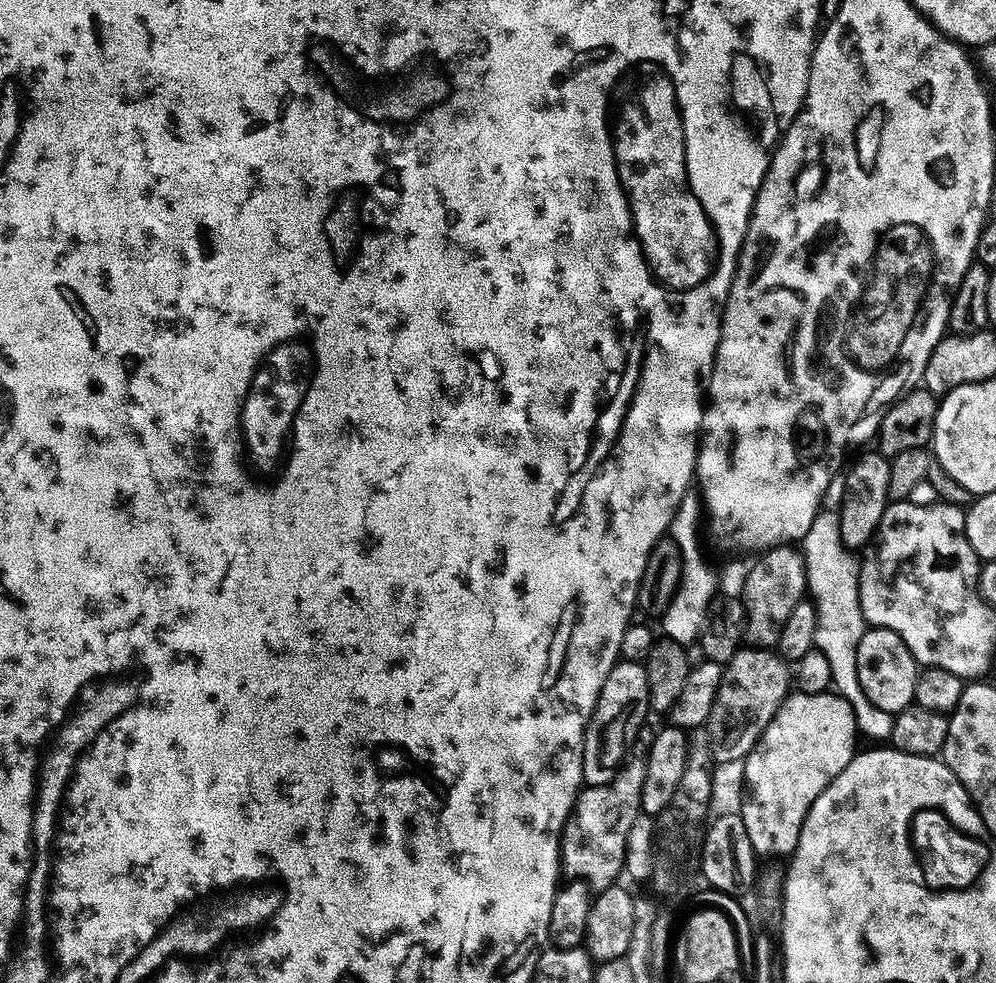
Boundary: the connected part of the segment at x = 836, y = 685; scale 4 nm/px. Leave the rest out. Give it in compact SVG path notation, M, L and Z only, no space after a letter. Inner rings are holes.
M821 510L814 518L814 522L810 522L810 530L806 530L802 541L802 555L806 578L808 579L806 592L810 597L810 603L816 610L817 629L814 646L819 652L826 654L826 662L830 662L832 688L850 702L850 706L856 715L856 726L861 737L869 736L872 742L887 741L892 734L893 713L878 710L866 698L862 686L858 682L858 642L862 642L862 634L866 631L862 606L860 605L860 595L858 594L860 561L857 553L843 542L839 511Z

